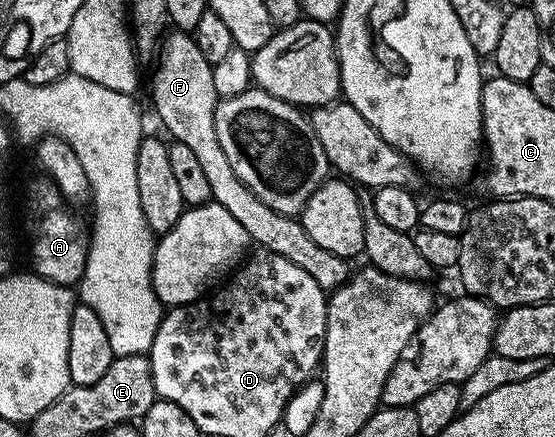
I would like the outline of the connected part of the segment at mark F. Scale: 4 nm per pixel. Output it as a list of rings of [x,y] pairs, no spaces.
[[[185,31],[170,32],[160,42],[156,57],[153,109],[157,112],[158,119],[165,124],[166,131],[173,136],[172,140],[189,148],[195,155],[207,184],[211,186],[212,200],[227,207],[228,213],[243,226],[243,231],[247,231],[254,246],[266,253],[283,255],[283,259],[291,259],[291,263],[303,267],[303,271],[307,271],[307,275],[311,275],[311,279],[315,279],[321,289],[332,291],[349,280],[351,268],[349,269],[350,262],[346,258],[331,255],[331,251],[323,251],[323,247],[319,247],[315,239],[307,235],[297,217],[287,217],[271,211],[271,207],[267,207],[247,186],[239,183],[235,171],[231,171],[231,163],[219,143],[219,135],[215,135],[215,107],[219,98],[215,91],[213,67],[207,59],[203,59],[203,51],[199,51],[192,36]]]

